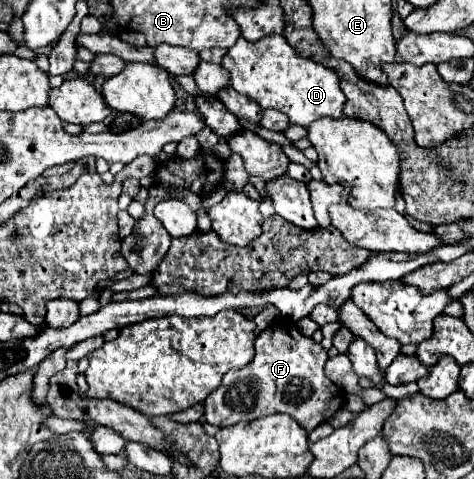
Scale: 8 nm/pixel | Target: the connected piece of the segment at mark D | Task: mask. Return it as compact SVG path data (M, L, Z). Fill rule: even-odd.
M268 34L258 42L238 38L238 42L228 48L226 56L222 58L222 66L230 72L232 88L236 92L256 100L262 108L284 112L292 124L306 128L310 122L314 122L314 118L342 116L346 98L340 90L338 74L310 58L298 56L282 34Z

